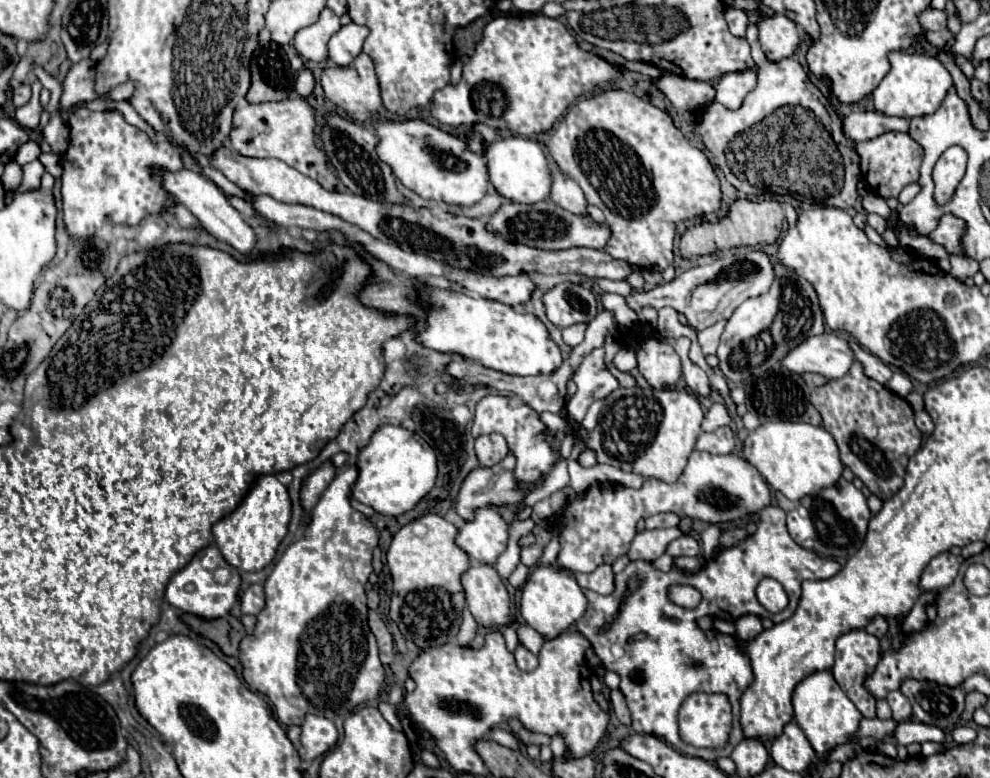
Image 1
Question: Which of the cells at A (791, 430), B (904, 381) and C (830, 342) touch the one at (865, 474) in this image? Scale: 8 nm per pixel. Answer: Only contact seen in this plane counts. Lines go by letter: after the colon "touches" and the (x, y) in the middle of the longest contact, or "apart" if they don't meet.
A: touches (835, 444)
B: touches (895, 392)
C: touches (844, 374)

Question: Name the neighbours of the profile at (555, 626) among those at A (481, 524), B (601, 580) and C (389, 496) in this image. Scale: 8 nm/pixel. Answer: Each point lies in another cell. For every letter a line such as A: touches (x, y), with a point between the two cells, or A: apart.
A: apart
B: touches (577, 582)
C: apart

